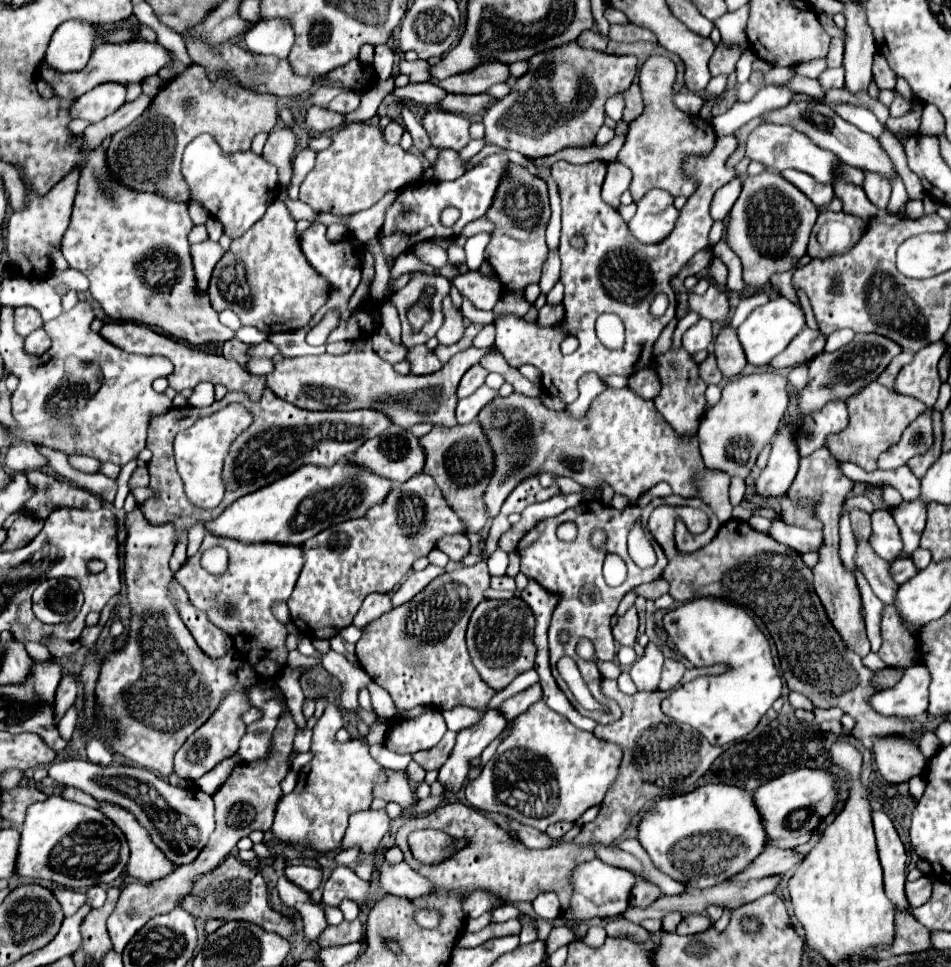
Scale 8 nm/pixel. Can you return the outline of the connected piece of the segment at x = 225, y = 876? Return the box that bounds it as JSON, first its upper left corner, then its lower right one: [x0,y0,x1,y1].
[180,856,294,938]

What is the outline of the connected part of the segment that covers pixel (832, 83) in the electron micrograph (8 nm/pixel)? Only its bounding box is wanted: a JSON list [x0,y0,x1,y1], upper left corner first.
[818,70,844,92]

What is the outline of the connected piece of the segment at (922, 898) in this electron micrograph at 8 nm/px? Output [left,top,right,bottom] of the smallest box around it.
[904,876,934,908]

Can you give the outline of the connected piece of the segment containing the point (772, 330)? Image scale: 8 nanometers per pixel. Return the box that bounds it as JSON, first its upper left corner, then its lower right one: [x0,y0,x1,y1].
[736,296,804,366]

